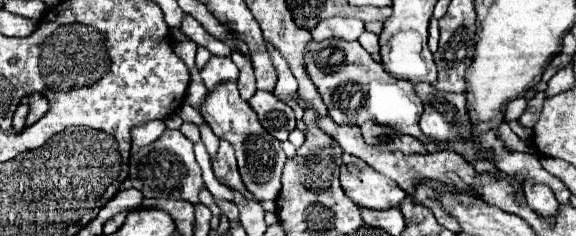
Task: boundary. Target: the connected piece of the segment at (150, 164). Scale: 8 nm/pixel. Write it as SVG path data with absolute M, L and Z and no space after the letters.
M164 130L164 134L148 146L142 146L130 156L132 186L144 194L144 198L176 198L188 200L190 204L200 204L198 194L204 188L200 166L194 158L192 142L180 130Z

